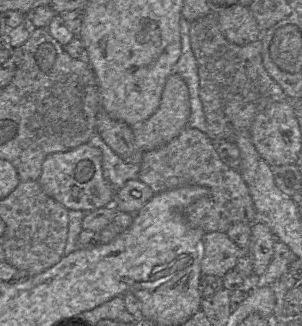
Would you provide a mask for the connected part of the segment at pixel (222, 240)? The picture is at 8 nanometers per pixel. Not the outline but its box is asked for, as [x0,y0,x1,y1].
[201,233,242,278]

